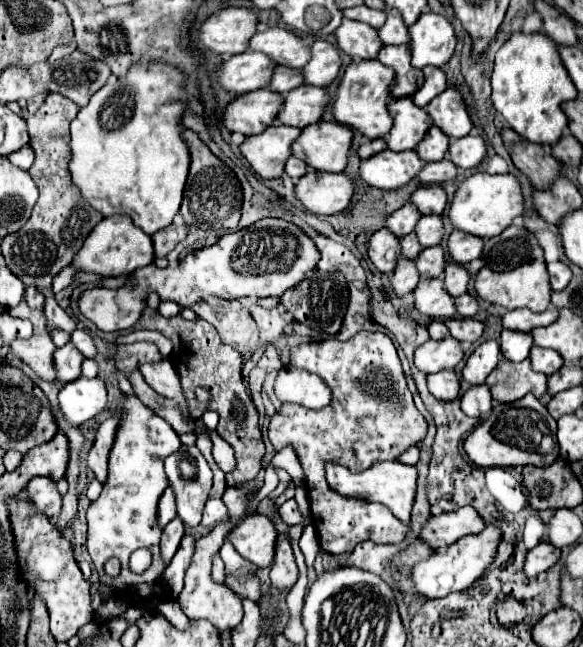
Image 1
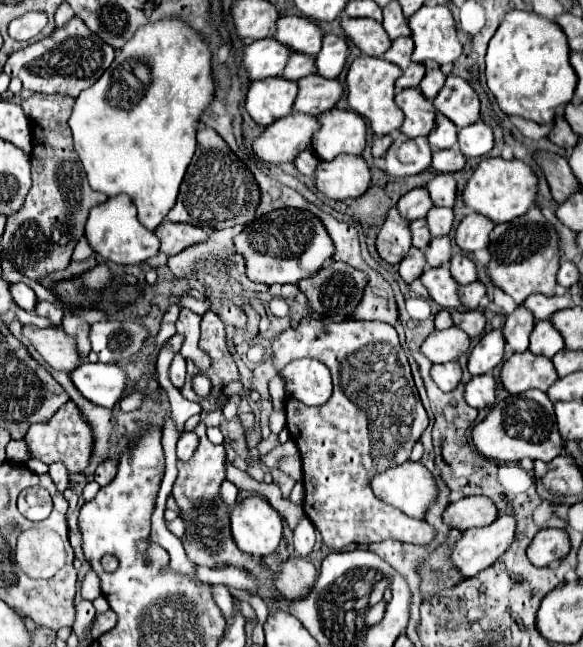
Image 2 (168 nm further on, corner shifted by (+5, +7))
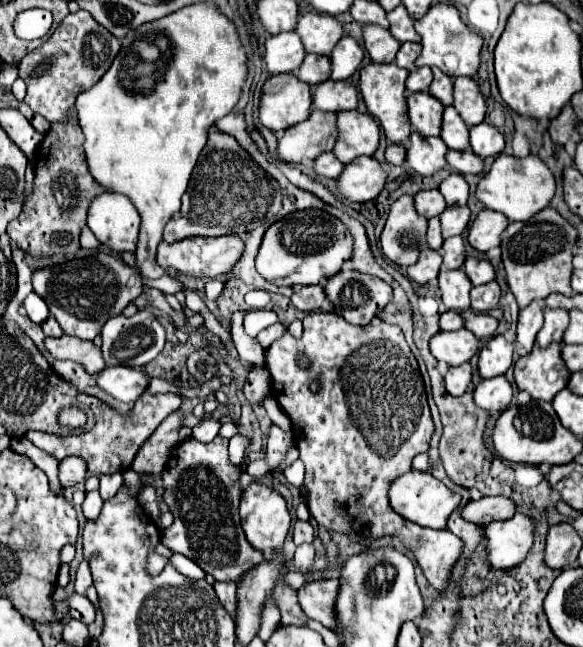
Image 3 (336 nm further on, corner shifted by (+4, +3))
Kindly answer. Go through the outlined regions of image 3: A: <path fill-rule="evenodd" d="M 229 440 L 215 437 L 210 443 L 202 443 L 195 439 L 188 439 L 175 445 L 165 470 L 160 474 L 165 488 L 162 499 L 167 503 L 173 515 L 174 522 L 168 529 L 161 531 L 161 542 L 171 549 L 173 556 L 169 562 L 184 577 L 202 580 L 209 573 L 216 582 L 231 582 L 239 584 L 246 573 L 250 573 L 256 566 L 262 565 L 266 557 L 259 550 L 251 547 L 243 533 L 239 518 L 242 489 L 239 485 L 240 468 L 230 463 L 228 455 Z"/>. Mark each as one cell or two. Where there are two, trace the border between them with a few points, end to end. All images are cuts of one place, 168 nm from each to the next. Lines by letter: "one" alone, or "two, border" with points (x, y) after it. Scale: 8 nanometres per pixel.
A: two, border (173, 552), (178, 552), (192, 560), (205, 574)

